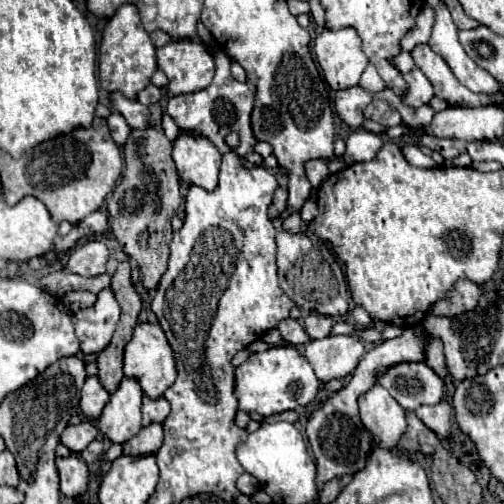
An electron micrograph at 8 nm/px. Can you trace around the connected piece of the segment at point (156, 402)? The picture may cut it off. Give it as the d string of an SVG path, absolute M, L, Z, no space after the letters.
M144 395L142 399L142 423L148 425L148 423L162 423L170 413L170 403L164 399L164 397L158 397L158 399L150 399L148 395Z

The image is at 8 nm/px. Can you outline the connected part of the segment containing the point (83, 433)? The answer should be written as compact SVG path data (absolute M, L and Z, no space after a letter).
M90 421L80 423L80 425L68 425L60 437L60 441L74 453L80 453L82 449L86 449L90 445L90 441L94 441L98 435L96 425L92 425Z

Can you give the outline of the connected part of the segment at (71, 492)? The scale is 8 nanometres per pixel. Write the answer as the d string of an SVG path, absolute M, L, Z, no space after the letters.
M58 457L56 461L58 465L58 473L60 473L60 491L66 497L76 497L80 493L86 493L88 489L88 481L90 481L90 471L86 467L86 463L76 457Z

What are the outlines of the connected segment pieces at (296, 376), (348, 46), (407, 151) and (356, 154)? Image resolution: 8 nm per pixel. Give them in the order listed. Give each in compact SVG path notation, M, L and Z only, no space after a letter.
M292 345L252 353L248 361L238 365L234 371L234 395L238 399L238 407L248 413L256 411L264 417L296 409L298 405L306 407L316 399L318 389L320 381L314 377L314 369L310 369L310 363Z
M344 27L338 31L324 29L316 37L315 59L334 91L358 85L360 75L368 65L368 57L364 55L360 43L362 41L354 27Z
M402 145L402 155L406 157L406 161L408 163L412 163L412 165L416 165L416 167L434 167L436 163L432 161L432 157L428 157L428 155L424 155L422 151L420 151L420 147L416 147L416 145Z
M358 129L354 131L348 139L346 139L346 153L344 153L344 161L348 165L358 163L358 161L370 161L374 159L374 155L380 151L380 147L384 145L384 139L374 135L372 131L366 129Z

